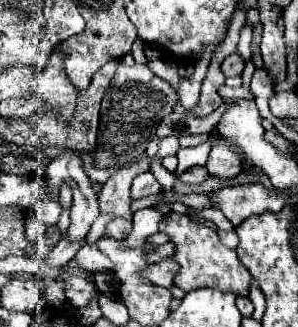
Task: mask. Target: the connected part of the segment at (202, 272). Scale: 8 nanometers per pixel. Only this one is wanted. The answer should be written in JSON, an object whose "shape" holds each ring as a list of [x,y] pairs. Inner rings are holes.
{"shape":[[[170,212],[160,222],[160,232],[168,234],[170,242],[176,246],[176,252],[172,254],[172,258],[180,264],[180,272],[174,278],[174,286],[182,288],[184,292],[190,292],[196,288],[216,288],[220,292],[232,292],[236,296],[248,296],[252,276],[238,262],[236,252],[226,248],[220,242],[216,230],[204,226],[202,222],[194,222],[188,214]]]}

